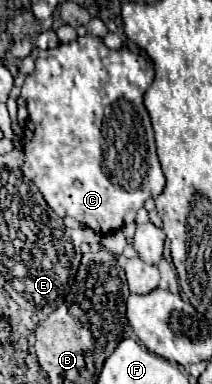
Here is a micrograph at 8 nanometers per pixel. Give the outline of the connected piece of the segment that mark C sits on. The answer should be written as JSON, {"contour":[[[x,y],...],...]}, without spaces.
{"contour":[[[90,34],[76,38],[74,42],[68,44],[60,44],[52,50],[34,50],[32,58],[36,62],[36,70],[32,74],[26,76],[24,86],[22,86],[22,98],[26,100],[26,108],[28,108],[28,122],[24,126],[24,138],[22,138],[22,150],[24,150],[24,166],[22,166],[22,174],[26,178],[30,178],[36,188],[42,192],[44,200],[48,202],[48,206],[58,214],[58,216],[72,216],[74,220],[78,220],[80,224],[92,228],[96,234],[108,234],[114,230],[124,228],[126,224],[136,220],[136,212],[144,206],[146,198],[152,196],[150,190],[150,166],[154,166],[154,198],[162,192],[164,188],[164,174],[160,170],[160,162],[156,156],[156,146],[154,146],[154,134],[152,134],[152,126],[150,126],[150,118],[148,112],[142,104],[142,96],[148,90],[148,86],[154,80],[154,70],[150,66],[150,62],[140,56],[140,54],[132,54],[128,48],[120,48],[120,50],[110,50],[102,44],[100,38],[94,38]]]}

